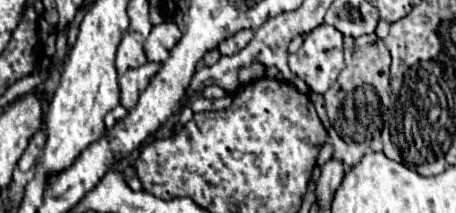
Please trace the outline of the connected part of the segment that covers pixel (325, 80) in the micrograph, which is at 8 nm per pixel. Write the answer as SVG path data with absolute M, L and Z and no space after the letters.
M329 24L311 30L295 56L289 56L289 68L309 86L311 92L325 94L345 68L343 34Z

